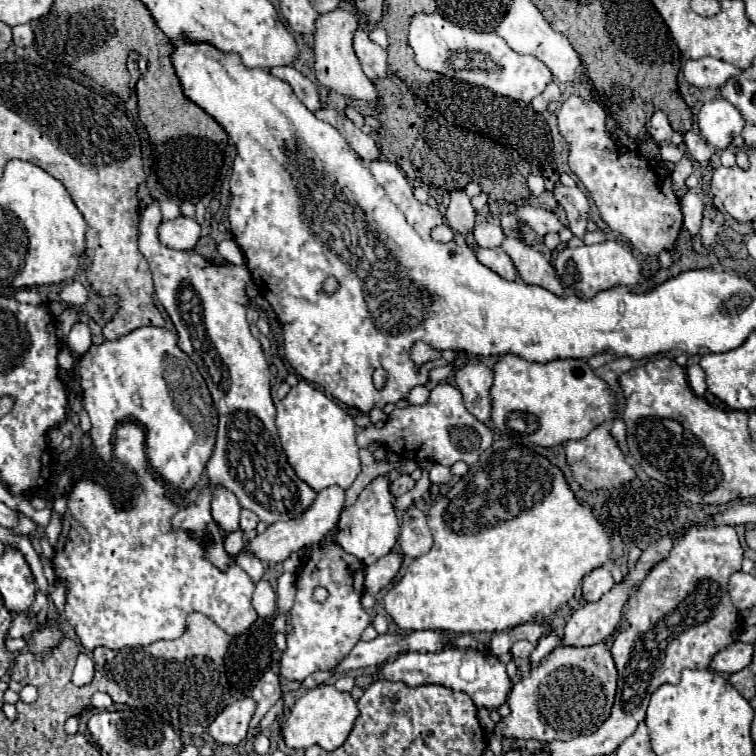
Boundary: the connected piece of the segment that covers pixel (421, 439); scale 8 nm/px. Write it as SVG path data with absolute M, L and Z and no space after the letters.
M442 382L430 392L430 398L424 406L396 408L382 428L364 428L358 434L356 444L358 448L368 448L370 442L380 442L398 456L414 458L418 462L434 460L444 466L452 466L454 462L464 460L466 464L474 464L480 454L492 446L492 430L466 410L462 394L456 386Z

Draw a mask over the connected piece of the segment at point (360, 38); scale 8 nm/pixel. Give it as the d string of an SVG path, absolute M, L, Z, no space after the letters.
M358 28L354 34L354 50L356 50L356 56L362 64L364 74L370 80L386 78L386 74L388 74L388 66L386 66L388 52L382 46L378 46L376 42L372 42L368 32L362 28Z

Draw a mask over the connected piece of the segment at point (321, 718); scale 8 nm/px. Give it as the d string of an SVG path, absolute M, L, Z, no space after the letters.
M322 684L314 690L308 690L304 696L300 696L294 708L290 710L290 716L282 730L284 742L292 750L306 750L310 746L320 746L332 752L344 744L344 740L348 738L354 726L356 716L358 716L358 708L348 692L338 692L330 684Z

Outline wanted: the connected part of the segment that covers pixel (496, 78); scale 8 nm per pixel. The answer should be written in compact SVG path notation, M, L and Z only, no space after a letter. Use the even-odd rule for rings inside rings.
M416 14L410 24L408 44L412 46L420 68L484 86L512 100L530 102L552 82L550 70L534 56L516 54L504 44L504 40L500 40L500 36L460 28L440 14Z

